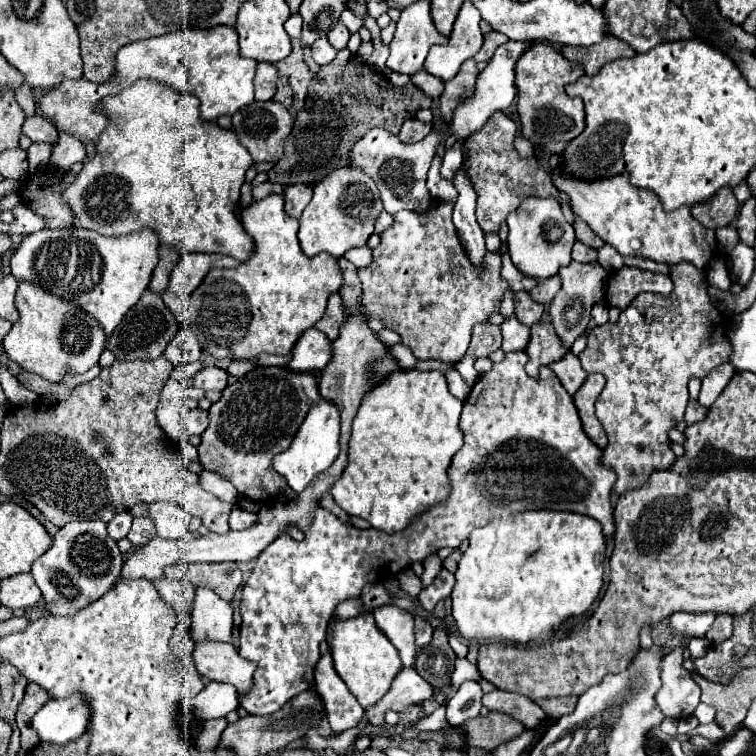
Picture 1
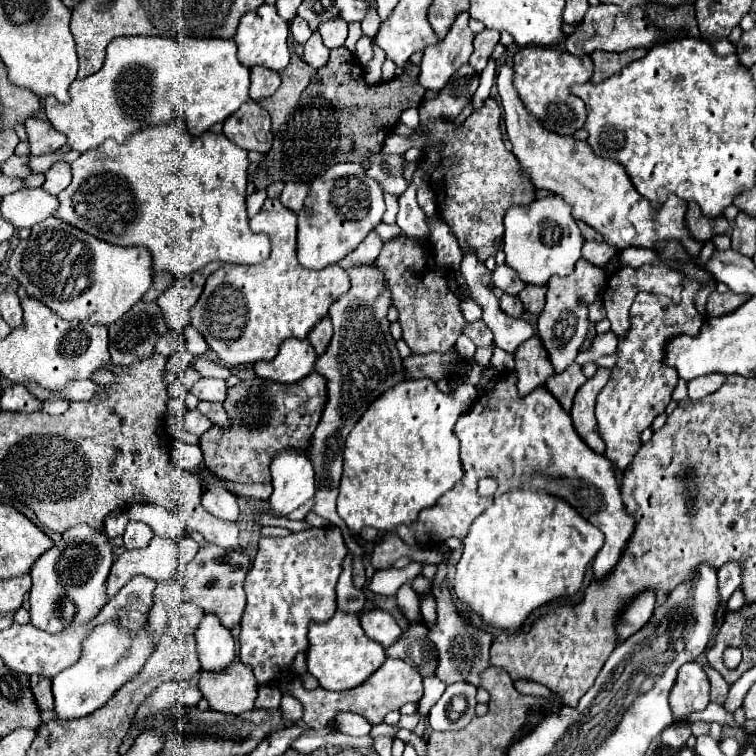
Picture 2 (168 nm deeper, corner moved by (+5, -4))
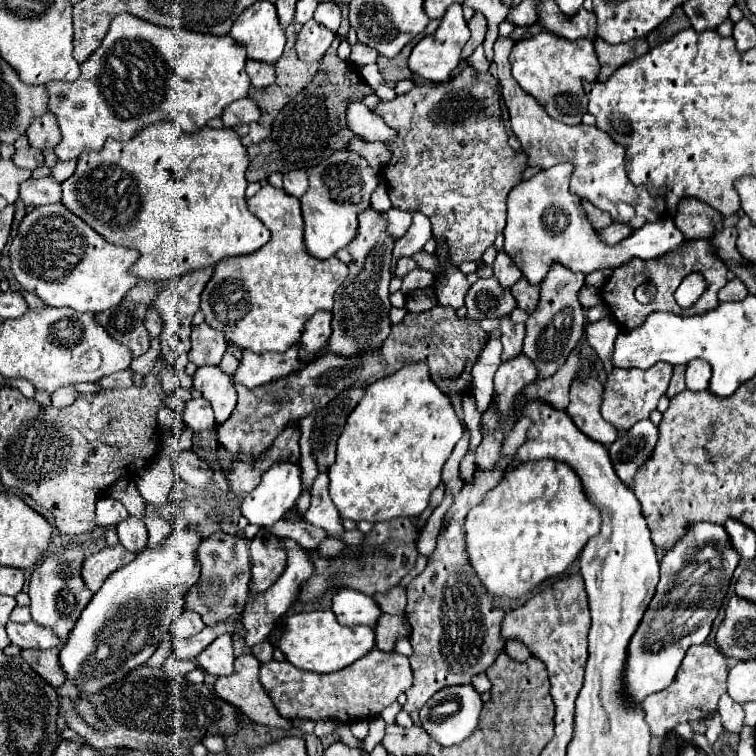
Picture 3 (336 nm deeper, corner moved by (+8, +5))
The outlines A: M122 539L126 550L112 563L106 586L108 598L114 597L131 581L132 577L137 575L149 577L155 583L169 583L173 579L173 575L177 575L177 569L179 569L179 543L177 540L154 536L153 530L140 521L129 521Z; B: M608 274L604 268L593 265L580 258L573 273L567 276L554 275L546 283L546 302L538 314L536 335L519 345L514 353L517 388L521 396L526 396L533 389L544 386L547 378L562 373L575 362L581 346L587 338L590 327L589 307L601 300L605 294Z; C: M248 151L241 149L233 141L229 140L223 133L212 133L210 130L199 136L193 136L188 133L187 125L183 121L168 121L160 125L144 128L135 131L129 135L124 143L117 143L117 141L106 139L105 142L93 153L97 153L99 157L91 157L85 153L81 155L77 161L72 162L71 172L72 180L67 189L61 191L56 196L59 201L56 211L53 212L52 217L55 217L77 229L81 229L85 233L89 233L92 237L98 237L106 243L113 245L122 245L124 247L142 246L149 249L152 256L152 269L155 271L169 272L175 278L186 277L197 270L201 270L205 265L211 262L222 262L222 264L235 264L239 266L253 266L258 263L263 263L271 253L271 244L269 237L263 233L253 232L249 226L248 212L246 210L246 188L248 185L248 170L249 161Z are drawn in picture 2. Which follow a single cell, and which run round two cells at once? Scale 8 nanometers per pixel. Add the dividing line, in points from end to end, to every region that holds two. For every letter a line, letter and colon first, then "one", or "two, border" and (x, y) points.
A: two, border (154, 536), (145, 546), (126, 550)
B: two, border (537, 333), (548, 353), (556, 372)
C: one

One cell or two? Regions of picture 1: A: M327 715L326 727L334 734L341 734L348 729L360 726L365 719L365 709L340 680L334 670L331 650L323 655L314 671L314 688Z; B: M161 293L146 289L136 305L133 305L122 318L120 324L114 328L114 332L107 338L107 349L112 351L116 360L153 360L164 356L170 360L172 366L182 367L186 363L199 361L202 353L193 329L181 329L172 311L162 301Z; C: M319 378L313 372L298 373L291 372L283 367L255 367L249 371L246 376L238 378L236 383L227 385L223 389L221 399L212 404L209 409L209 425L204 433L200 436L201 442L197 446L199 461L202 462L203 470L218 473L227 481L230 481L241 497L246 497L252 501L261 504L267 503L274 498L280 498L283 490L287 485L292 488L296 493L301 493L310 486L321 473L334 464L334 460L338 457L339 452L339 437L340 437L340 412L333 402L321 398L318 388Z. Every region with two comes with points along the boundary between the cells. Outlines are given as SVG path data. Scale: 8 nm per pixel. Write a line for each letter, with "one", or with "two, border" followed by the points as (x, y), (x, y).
A: one
B: two, border (180, 328), (165, 345), (163, 355)
C: two, border (321, 398), (305, 414), (289, 446), (279, 452), (271, 461), (273, 468), (287, 484)

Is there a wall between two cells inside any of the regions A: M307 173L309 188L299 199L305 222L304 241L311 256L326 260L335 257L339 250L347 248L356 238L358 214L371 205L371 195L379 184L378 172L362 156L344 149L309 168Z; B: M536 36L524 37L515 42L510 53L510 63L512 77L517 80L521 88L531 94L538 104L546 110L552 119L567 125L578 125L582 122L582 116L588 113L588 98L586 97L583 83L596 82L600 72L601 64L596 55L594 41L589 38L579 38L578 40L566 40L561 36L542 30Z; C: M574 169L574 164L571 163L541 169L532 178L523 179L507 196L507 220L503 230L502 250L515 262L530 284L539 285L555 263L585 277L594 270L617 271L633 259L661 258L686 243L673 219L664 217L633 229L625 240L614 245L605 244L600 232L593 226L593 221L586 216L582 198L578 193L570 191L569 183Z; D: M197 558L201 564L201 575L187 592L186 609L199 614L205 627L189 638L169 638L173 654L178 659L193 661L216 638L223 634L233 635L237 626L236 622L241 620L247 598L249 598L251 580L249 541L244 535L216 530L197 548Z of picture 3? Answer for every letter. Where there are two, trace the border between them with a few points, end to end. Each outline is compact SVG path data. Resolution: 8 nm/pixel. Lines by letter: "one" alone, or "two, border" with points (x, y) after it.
A: one
B: one
C: one
D: two, border (242, 613), (234, 612), (213, 625), (205, 626)

